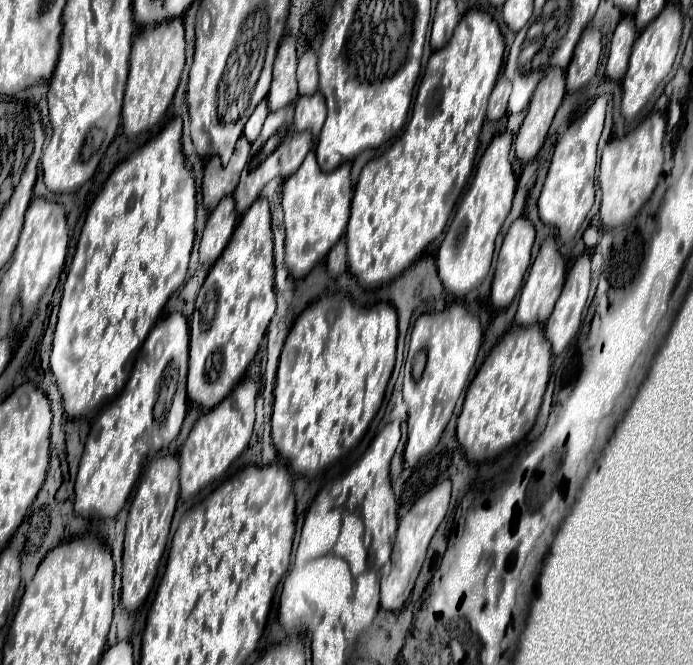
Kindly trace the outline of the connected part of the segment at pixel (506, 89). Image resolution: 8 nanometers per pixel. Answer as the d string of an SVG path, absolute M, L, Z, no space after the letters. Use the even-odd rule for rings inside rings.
M501 76L491 92L491 98L489 98L489 108L487 108L487 118L491 122L497 122L499 118L503 118L507 114L507 98L509 98L509 92L511 92L511 82Z

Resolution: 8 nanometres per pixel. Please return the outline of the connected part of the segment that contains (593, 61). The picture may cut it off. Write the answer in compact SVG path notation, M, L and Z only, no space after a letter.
M585 28L577 46L575 46L575 54L573 60L567 68L567 92L573 94L579 88L587 86L591 82L591 78L597 72L599 66L599 58L601 58L601 32L597 28Z

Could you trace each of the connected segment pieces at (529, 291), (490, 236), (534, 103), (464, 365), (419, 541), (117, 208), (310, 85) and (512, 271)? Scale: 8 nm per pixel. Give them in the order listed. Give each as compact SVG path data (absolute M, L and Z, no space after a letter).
M547 238L531 266L531 272L527 276L527 282L521 290L521 298L519 298L519 308L517 308L517 314L515 314L515 324L519 326L529 326L533 322L537 324L545 324L547 318L551 316L553 312L553 306L563 290L563 284L565 284L565 260L561 258L559 250L557 250L557 244L553 238Z
M503 132L493 138L483 158L479 160L473 182L467 188L461 204L457 206L449 230L439 246L437 254L439 278L445 290L449 290L455 296L465 296L467 292L477 288L491 268L495 238L511 210L513 194L517 188L517 180L509 162L509 148L511 148L511 132Z
M551 68L549 74L539 82L515 140L515 154L523 164L533 162L539 150L543 148L549 126L553 122L557 108L563 102L563 96L565 96L565 72Z
M451 304L439 314L423 314L411 332L411 348L427 350L427 366L421 376L421 388L413 386L417 384L409 372L405 372L405 384L403 384L403 398L409 406L409 428L407 428L407 446L405 446L405 468L413 468L421 456L429 454L433 446L437 446L447 422L451 420L453 408L457 398L461 396L469 372L475 364L477 352L481 348L481 336L483 328L479 324L479 318L471 312L463 312L465 308L461 304Z
M445 480L441 484L437 484L435 488L431 488L427 494L423 494L413 508L399 520L399 532L395 538L395 546L393 546L393 568L391 574L381 578L381 608L385 610L401 610L401 606L405 604L405 600L409 598L413 584L417 580L417 574L423 566L429 542L435 534L435 530L439 528L439 524L443 522L447 508L449 508L449 498L451 498L451 480Z
M175 118L149 144L121 162L87 212L81 238L63 288L53 338L51 370L63 396L67 418L79 418L103 400L119 394L129 378L129 364L157 322L169 296L181 286L195 238L195 178L181 152L181 118Z
M307 50L299 58L297 80L299 80L299 94L315 94L317 92L319 72L317 72L317 54L313 50Z
M517 218L505 234L491 286L491 302L495 308L507 308L519 292L527 266L531 262L533 240L535 228L525 218Z

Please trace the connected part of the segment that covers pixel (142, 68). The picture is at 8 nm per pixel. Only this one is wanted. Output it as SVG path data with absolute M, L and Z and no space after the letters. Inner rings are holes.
M181 18L145 28L133 42L131 68L123 102L123 128L131 134L147 130L159 122L169 108L185 66L185 28Z

